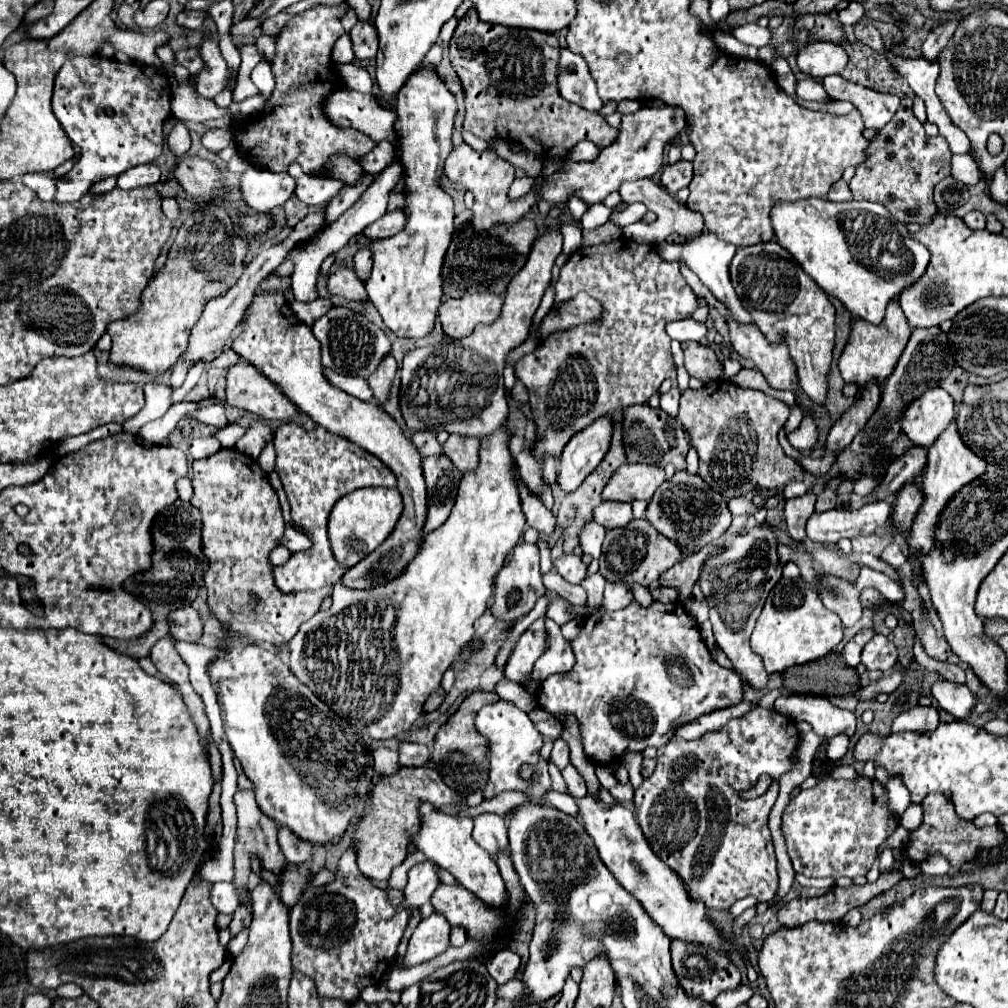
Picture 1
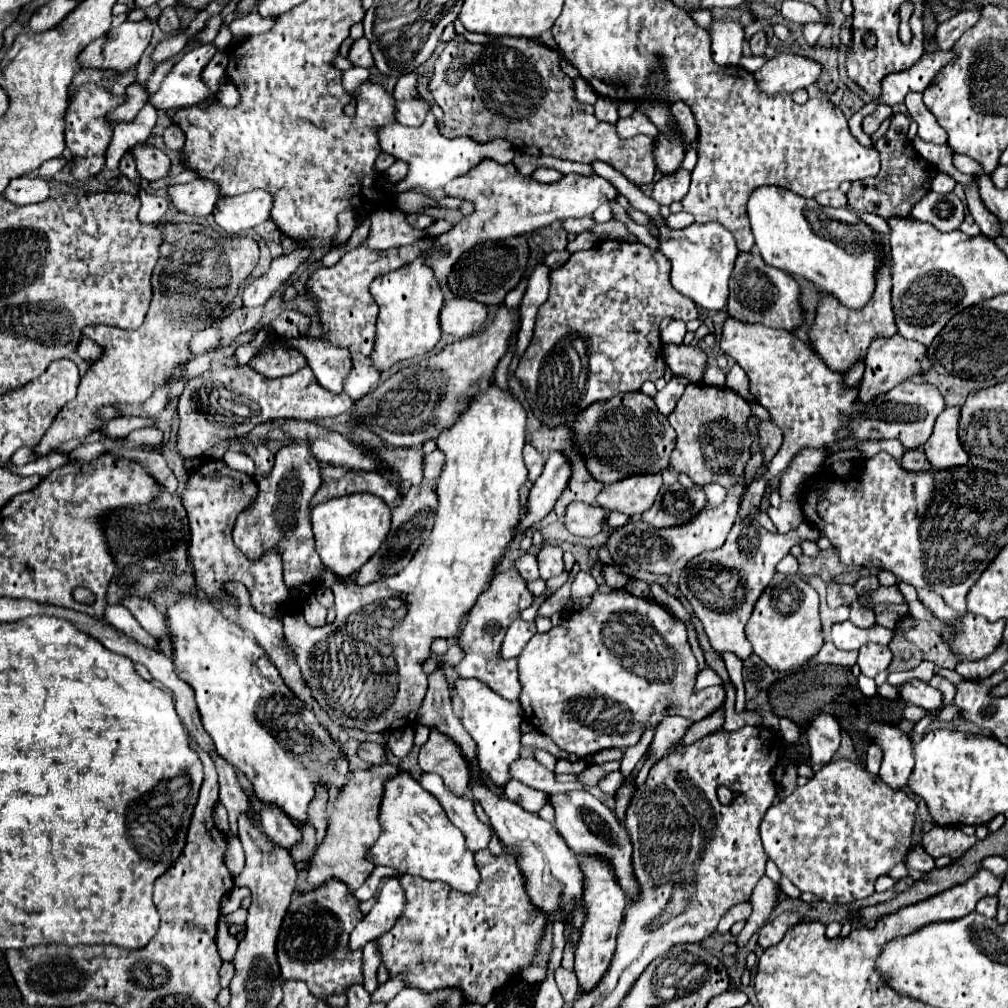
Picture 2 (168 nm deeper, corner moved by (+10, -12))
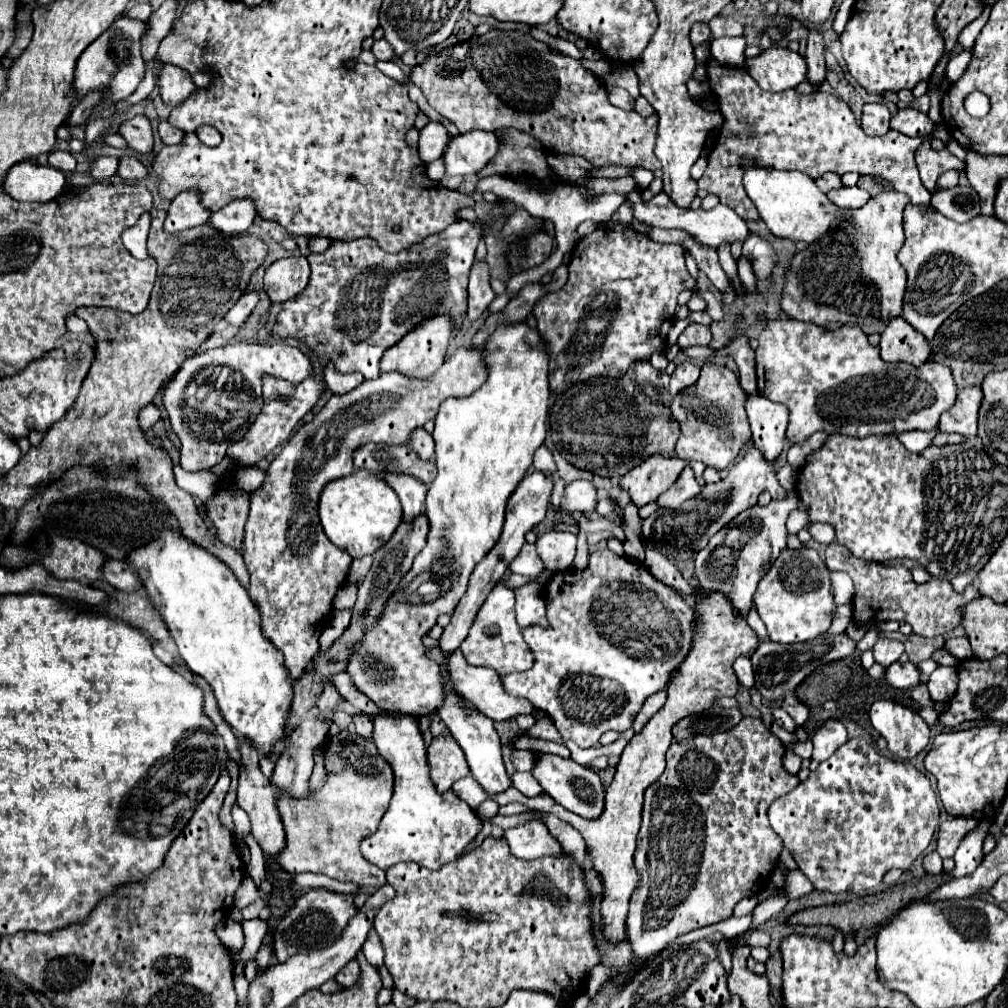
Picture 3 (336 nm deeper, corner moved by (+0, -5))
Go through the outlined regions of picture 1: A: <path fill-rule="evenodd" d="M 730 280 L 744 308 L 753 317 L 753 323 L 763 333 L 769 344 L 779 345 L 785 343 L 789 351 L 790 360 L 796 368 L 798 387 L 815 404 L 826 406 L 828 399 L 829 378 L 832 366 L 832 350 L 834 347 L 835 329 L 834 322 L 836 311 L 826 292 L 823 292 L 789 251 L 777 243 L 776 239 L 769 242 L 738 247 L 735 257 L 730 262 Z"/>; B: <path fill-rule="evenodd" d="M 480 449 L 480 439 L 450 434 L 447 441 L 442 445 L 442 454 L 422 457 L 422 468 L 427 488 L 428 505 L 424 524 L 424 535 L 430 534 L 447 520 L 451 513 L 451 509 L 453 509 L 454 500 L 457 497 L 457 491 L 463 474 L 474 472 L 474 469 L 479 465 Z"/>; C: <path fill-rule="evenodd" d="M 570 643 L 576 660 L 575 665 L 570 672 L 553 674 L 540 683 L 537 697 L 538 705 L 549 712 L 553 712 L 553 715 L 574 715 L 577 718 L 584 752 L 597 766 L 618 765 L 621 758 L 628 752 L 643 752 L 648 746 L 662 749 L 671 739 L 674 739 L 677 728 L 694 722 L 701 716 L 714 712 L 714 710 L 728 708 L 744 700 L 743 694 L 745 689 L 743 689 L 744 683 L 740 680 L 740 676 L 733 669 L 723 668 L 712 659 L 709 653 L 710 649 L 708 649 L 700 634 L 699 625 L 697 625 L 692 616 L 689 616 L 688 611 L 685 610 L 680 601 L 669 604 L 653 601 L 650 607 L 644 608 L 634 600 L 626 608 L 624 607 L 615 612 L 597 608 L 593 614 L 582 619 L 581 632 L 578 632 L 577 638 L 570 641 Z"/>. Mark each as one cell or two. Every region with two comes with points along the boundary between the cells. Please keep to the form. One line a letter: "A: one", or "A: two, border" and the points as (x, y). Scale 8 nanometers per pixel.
A: one
B: two, border (442, 453), (446, 455), (462, 474)
C: one

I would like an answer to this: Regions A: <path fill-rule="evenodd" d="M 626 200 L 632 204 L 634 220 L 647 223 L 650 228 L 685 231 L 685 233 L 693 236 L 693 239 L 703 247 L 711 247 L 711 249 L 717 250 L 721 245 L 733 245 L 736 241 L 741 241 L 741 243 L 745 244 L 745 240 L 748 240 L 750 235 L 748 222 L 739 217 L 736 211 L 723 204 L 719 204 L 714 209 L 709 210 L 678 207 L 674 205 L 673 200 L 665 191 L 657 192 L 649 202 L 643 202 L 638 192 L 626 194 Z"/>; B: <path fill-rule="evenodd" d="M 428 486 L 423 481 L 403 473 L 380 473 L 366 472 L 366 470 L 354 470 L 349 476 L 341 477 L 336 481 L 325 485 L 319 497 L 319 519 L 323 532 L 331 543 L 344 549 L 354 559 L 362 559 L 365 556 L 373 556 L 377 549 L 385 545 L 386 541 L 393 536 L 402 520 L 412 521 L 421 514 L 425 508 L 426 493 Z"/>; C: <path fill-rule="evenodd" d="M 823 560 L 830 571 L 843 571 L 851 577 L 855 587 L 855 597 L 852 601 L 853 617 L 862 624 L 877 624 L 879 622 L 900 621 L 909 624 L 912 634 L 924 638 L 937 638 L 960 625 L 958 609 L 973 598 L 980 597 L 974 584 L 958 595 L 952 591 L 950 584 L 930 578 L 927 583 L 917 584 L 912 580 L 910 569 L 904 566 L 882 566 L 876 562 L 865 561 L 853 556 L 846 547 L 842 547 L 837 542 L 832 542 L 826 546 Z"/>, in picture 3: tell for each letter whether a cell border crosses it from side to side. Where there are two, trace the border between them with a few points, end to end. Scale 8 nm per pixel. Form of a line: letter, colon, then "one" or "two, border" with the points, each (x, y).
A: one
B: two, border (376, 475), (382, 478), (398, 496), (403, 519)
C: one

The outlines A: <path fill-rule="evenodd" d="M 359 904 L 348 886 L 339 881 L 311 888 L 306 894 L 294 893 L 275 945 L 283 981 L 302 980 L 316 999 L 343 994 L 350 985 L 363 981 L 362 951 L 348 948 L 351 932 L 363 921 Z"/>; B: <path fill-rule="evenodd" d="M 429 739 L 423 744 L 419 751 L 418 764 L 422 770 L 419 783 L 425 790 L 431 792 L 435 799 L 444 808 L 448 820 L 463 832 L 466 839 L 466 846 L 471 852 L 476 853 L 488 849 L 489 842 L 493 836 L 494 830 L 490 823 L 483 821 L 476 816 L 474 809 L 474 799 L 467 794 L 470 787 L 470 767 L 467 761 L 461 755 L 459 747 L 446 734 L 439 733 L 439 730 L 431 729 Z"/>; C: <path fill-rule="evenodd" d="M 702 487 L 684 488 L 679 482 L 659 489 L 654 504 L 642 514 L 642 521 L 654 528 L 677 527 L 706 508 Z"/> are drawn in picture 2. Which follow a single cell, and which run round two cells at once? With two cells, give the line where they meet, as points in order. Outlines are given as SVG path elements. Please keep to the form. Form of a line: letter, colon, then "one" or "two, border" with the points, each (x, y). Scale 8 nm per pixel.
A: one
B: two, border (422, 772), (436, 773), (456, 795), (468, 795)
C: one

